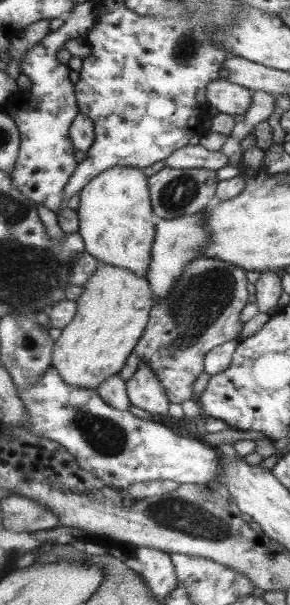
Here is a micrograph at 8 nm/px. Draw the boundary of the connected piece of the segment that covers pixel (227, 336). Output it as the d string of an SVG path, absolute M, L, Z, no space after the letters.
M198 257L184 267L183 273L168 291L168 295L153 303L143 333L133 349L140 362L144 362L144 366L148 366L148 370L152 370L156 375L160 386L163 386L168 402L194 400L195 396L192 395L190 388L194 379L202 373L204 353L213 346L229 341L240 330L247 328L238 320L240 310L247 304L246 282L246 270L240 270L216 258Z

